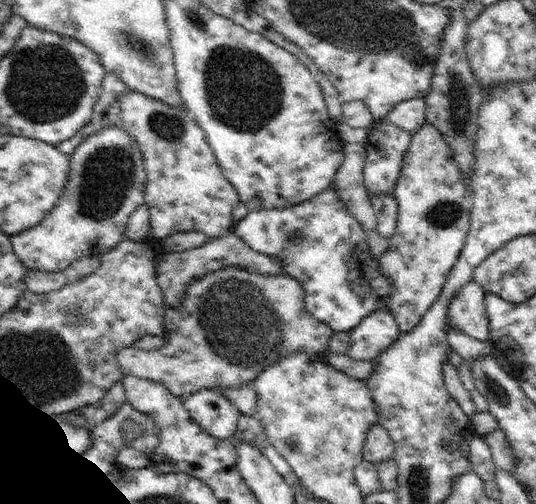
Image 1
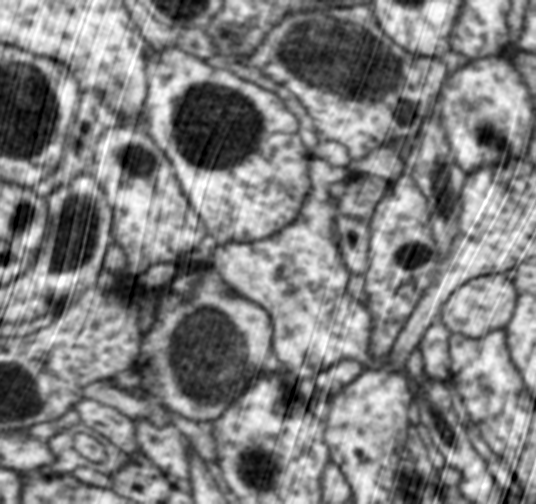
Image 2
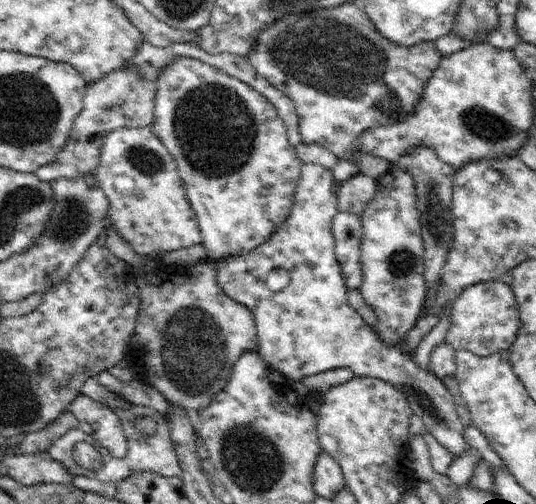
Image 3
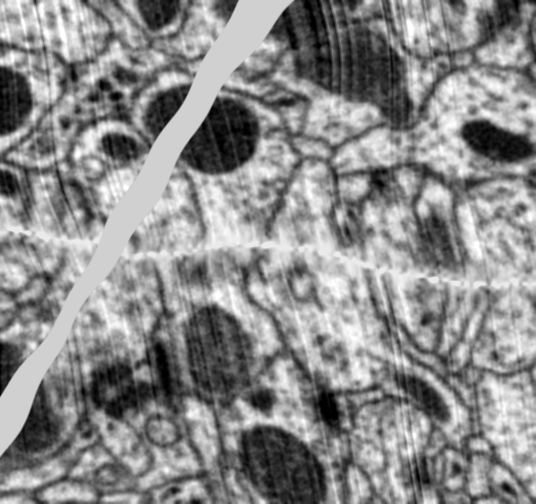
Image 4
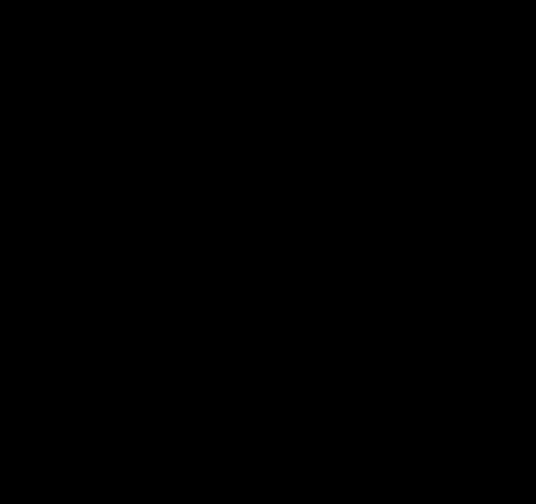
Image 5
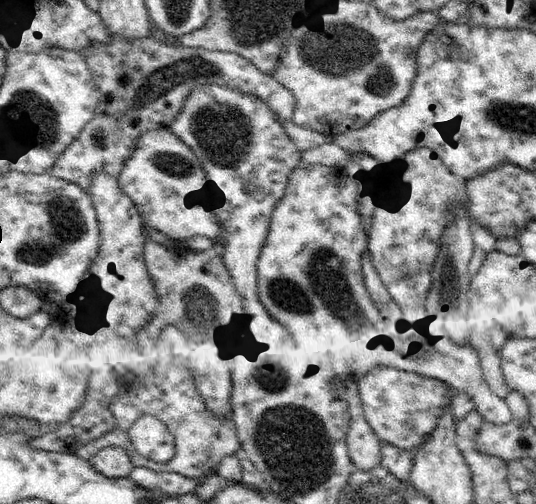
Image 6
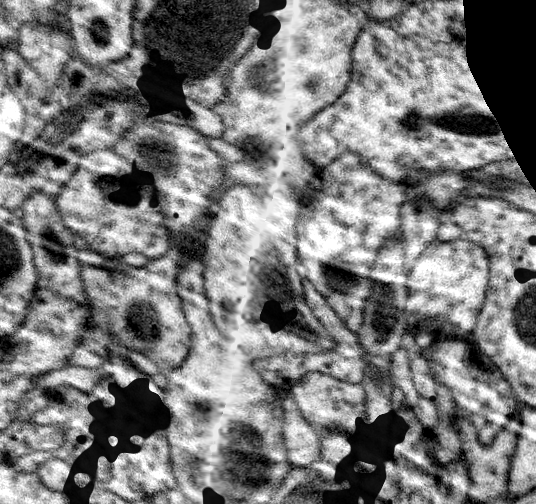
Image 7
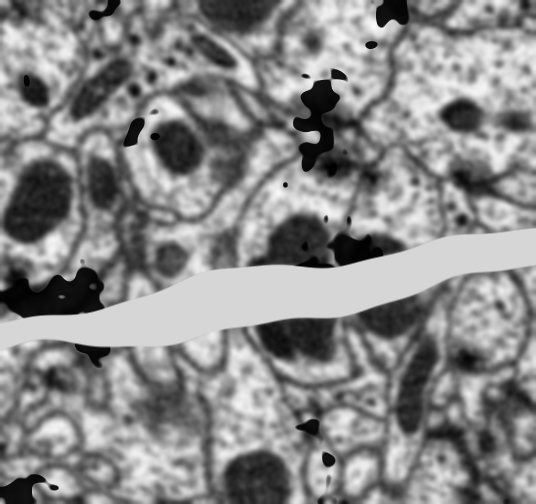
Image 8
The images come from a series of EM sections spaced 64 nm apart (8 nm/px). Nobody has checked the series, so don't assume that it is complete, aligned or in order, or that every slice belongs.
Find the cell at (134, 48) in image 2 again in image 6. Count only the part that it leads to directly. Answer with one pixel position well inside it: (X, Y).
(41, 18)

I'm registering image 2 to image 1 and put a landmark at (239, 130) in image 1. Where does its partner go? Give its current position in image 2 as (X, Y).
(208, 163)

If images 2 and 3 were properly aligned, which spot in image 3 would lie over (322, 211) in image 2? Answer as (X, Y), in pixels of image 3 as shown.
(317, 218)

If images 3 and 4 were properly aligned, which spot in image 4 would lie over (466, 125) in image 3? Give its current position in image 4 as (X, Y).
(472, 140)

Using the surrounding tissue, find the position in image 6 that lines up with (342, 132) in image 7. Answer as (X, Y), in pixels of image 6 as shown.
(409, 130)

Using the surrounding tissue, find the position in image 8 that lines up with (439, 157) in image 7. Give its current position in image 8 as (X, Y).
(477, 158)

